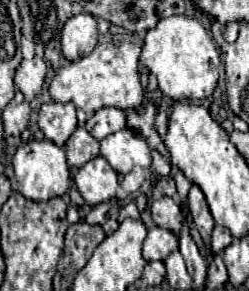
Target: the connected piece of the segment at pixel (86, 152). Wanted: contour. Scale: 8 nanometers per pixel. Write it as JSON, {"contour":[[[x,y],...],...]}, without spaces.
{"contour":[[[76,128],[70,140],[66,142],[66,156],[68,164],[74,168],[84,166],[88,160],[100,154],[100,142],[88,134],[86,128]]]}

